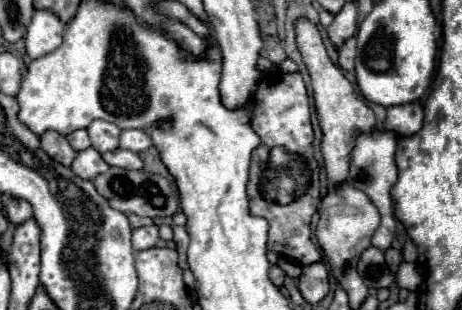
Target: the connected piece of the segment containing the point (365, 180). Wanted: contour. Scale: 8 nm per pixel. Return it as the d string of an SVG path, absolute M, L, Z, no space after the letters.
M371 132L361 134L355 142L355 148L351 152L351 170L349 170L349 184L369 196L369 200L377 206L381 214L381 224L373 234L371 244L379 250L391 248L391 242L395 238L395 216L393 216L393 200L391 200L391 186L397 182L397 166L395 166L395 148L397 138L393 132Z

